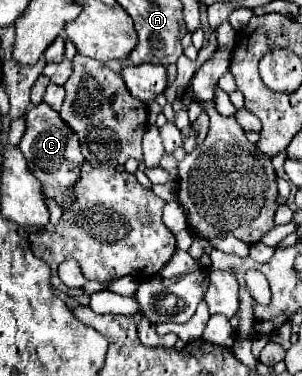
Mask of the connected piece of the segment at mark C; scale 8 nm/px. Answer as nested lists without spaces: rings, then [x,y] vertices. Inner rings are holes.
[[[48,103],[30,107],[24,121],[26,131],[20,141],[20,151],[28,161],[28,169],[40,179],[46,197],[54,199],[66,211],[74,205],[74,185],[80,177],[80,165],[84,163],[78,137],[72,133],[72,129],[68,129],[68,125],[64,125],[64,121],[60,121],[60,115]]]

